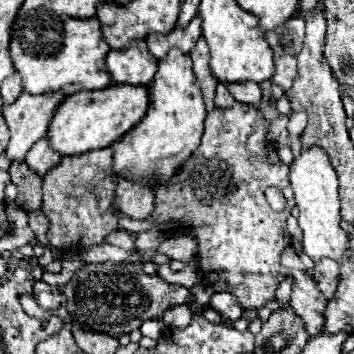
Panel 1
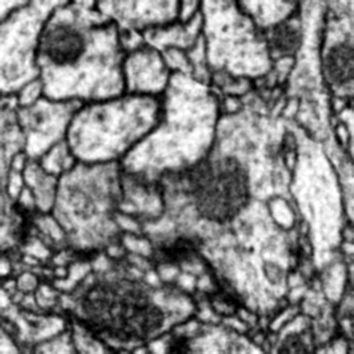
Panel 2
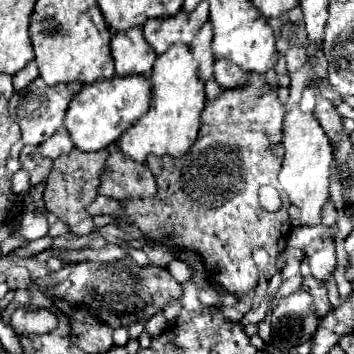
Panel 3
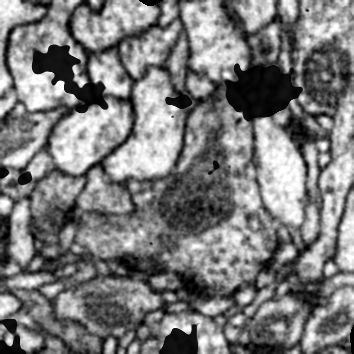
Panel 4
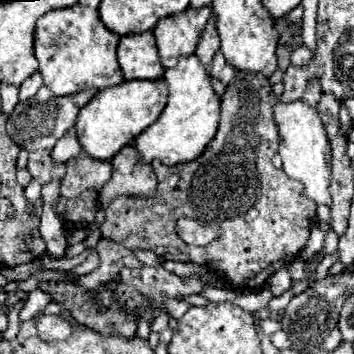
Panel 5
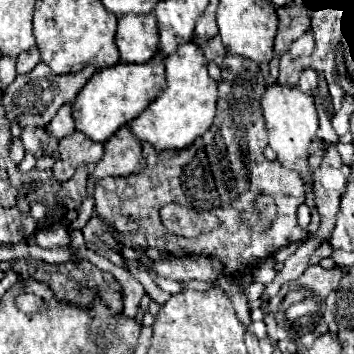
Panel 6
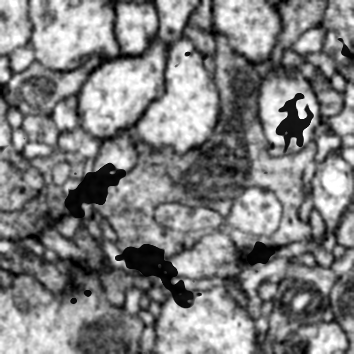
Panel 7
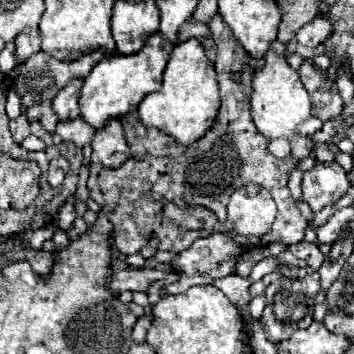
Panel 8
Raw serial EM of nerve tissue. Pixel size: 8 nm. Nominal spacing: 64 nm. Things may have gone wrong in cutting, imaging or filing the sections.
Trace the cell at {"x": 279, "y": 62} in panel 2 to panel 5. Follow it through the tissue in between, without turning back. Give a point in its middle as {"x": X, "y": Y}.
{"x": 302, "y": 56}

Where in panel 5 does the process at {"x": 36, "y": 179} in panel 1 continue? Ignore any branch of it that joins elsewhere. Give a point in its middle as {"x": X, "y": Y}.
{"x": 41, "y": 166}

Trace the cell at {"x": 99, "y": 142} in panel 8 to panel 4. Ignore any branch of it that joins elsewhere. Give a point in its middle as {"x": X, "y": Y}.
{"x": 103, "y": 197}

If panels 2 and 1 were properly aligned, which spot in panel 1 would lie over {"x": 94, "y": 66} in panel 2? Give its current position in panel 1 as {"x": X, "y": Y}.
{"x": 77, "y": 53}

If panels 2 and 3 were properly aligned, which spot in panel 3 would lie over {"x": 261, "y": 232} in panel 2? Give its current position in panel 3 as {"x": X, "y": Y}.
{"x": 250, "y": 217}

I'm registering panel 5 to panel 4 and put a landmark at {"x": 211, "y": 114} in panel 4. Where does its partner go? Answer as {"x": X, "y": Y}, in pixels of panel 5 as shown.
{"x": 242, "y": 106}

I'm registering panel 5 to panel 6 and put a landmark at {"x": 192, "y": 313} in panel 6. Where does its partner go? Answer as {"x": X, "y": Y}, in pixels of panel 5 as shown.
{"x": 208, "y": 324}

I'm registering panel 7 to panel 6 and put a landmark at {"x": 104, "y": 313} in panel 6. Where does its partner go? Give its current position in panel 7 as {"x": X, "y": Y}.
{"x": 104, "y": 315}

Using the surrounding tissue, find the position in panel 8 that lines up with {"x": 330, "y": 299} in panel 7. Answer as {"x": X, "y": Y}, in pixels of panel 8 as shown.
{"x": 319, "y": 305}

